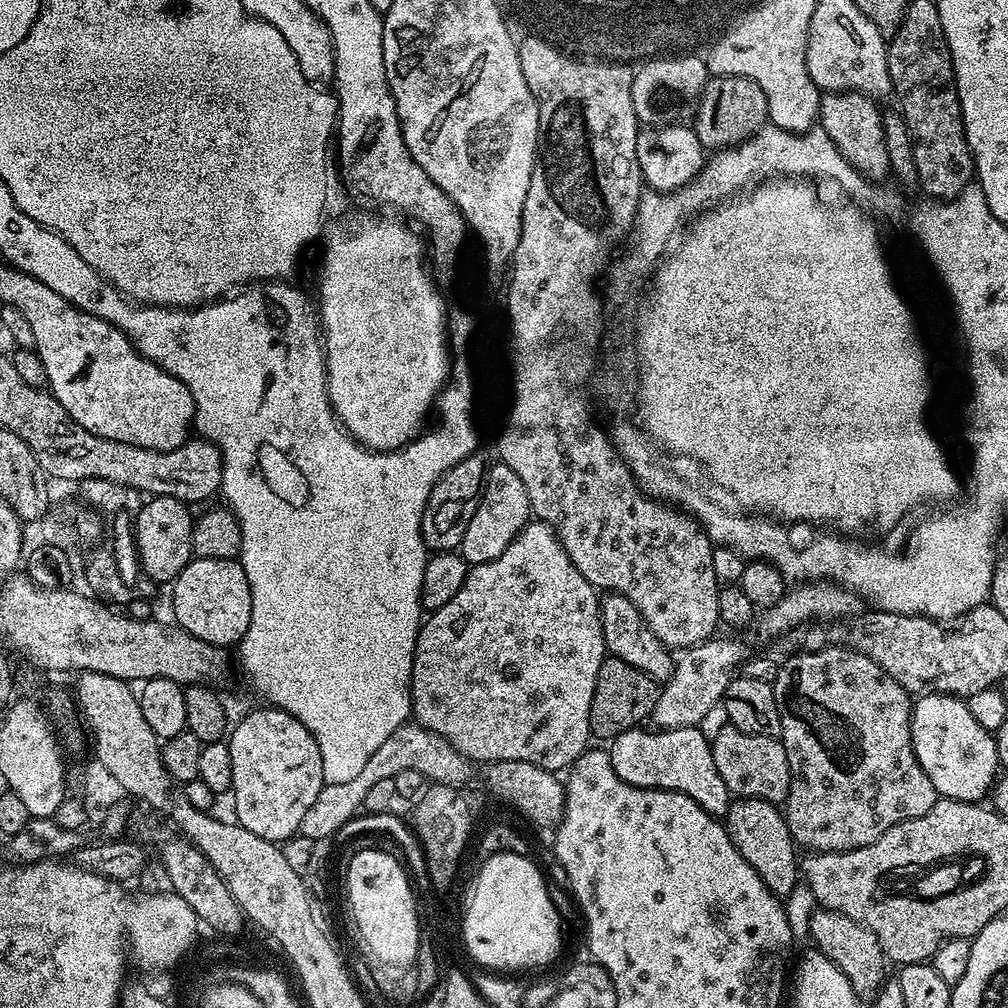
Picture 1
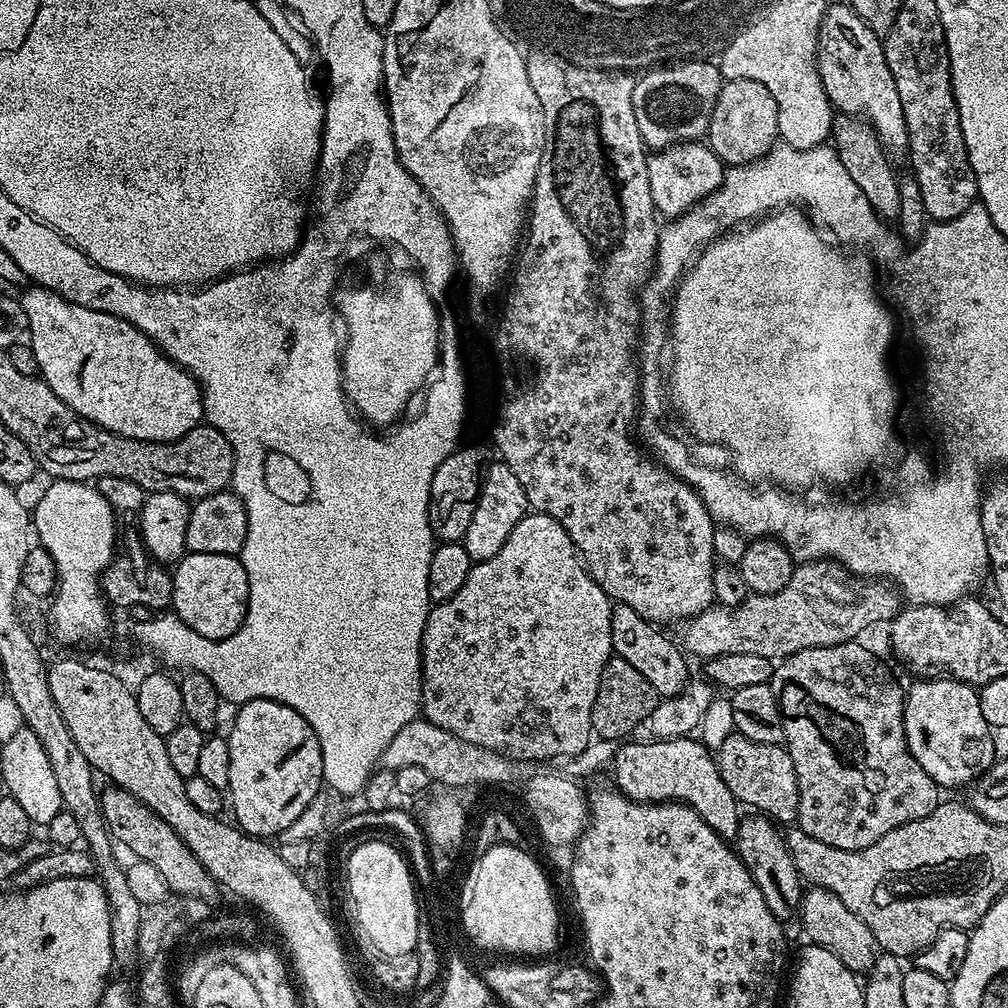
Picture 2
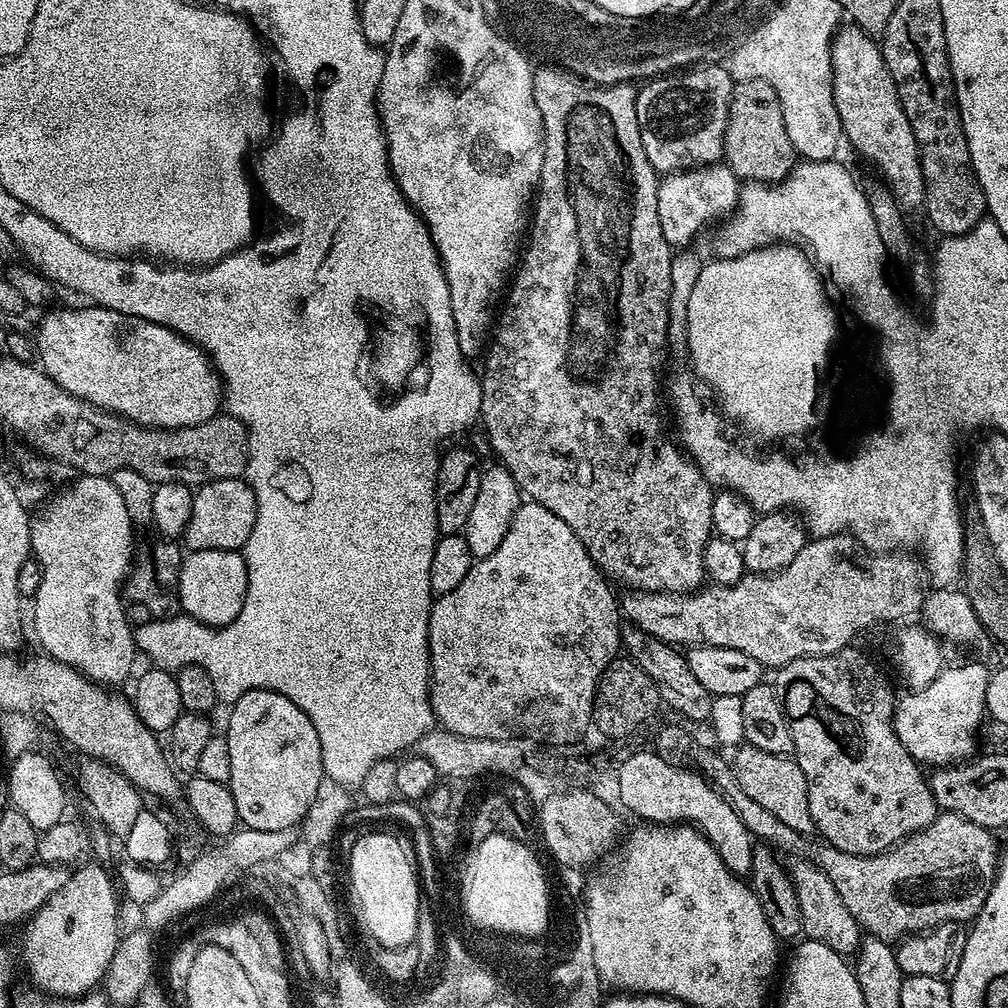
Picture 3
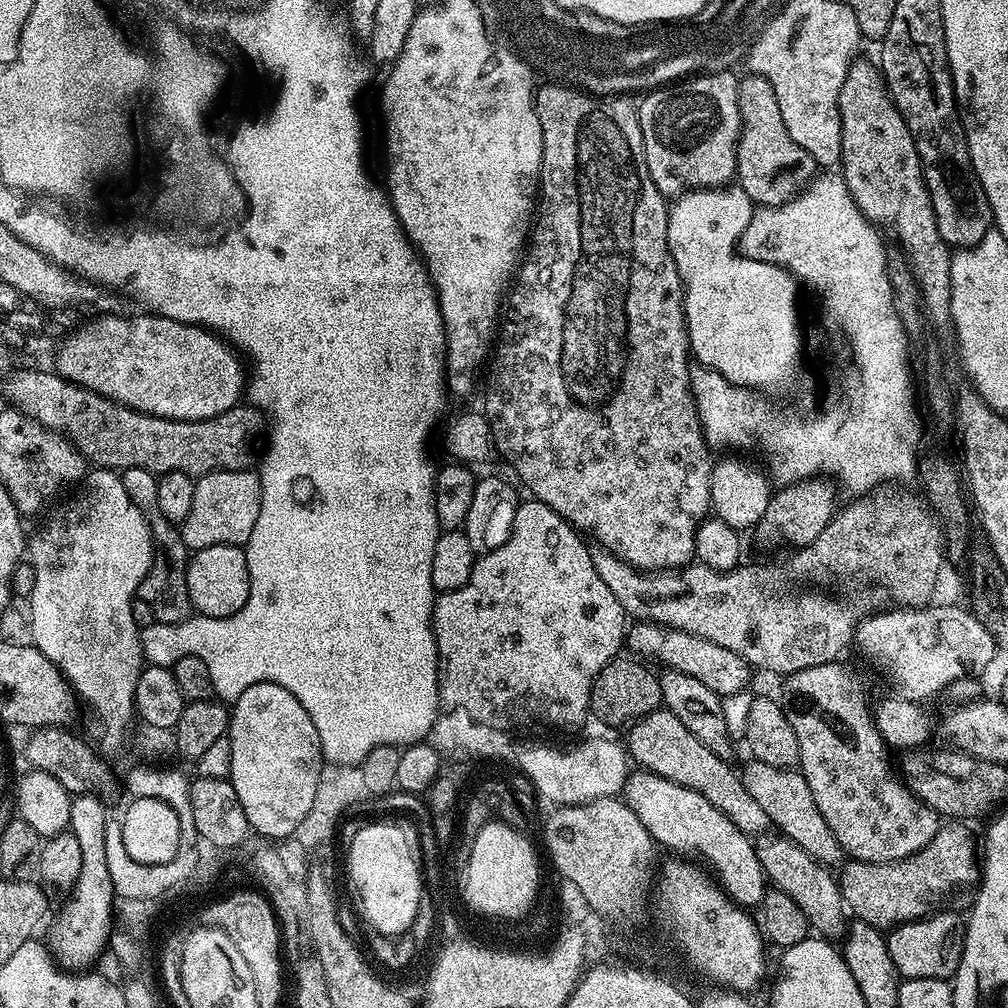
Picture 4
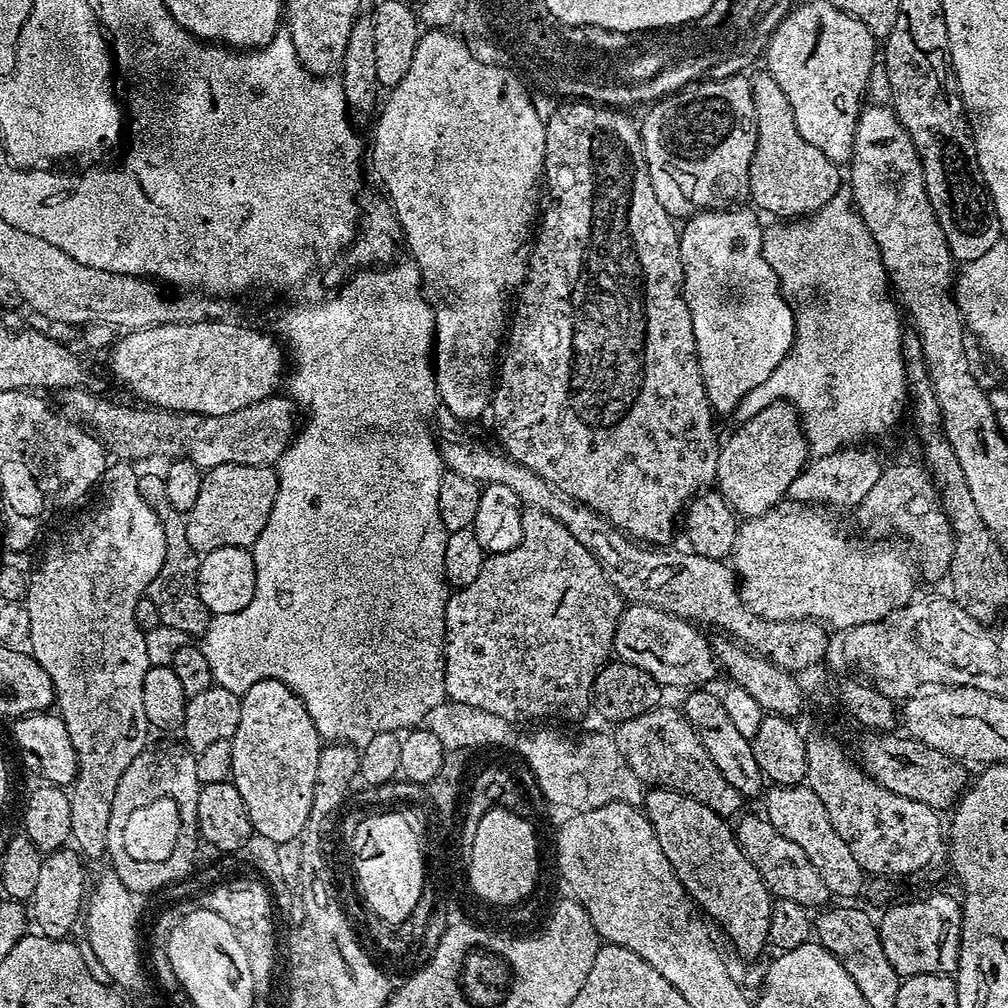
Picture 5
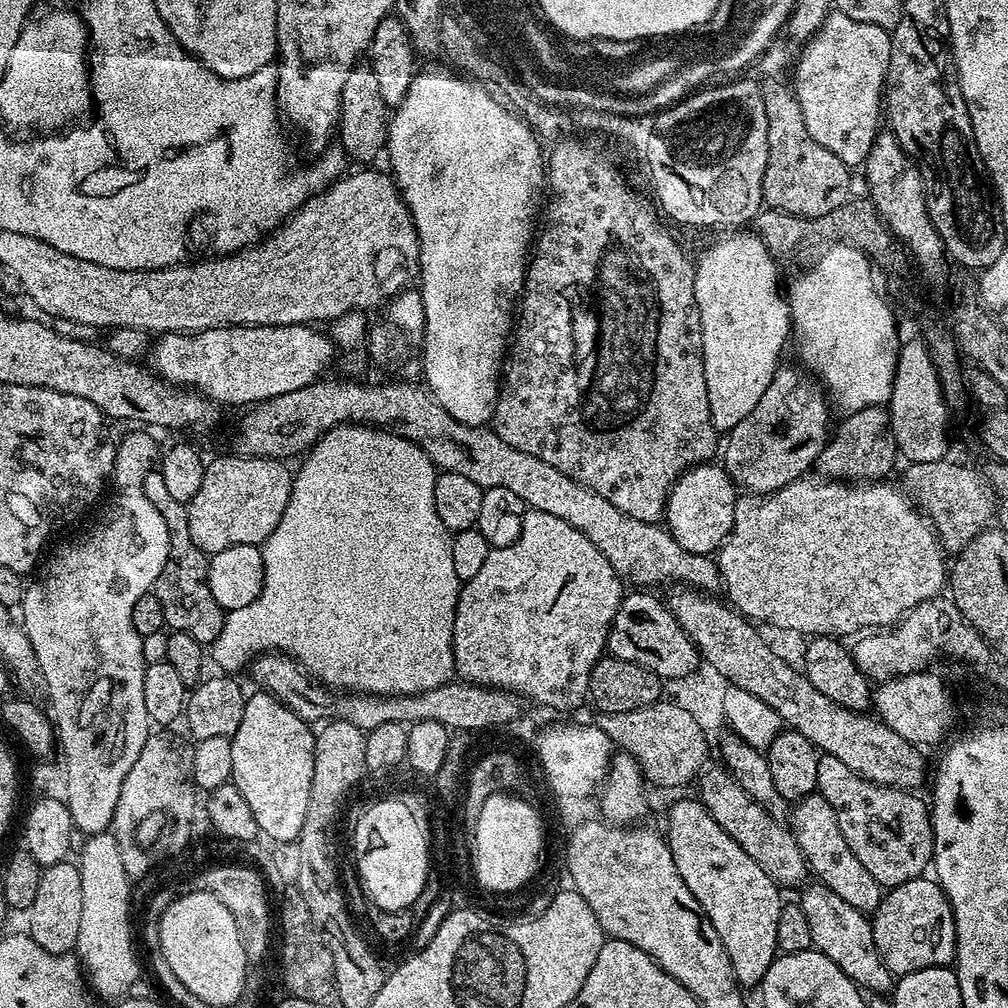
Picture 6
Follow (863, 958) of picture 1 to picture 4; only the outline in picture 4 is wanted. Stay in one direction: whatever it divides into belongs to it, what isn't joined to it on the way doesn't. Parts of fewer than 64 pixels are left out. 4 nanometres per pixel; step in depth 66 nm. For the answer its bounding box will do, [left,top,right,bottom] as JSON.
[756,838,846,938]

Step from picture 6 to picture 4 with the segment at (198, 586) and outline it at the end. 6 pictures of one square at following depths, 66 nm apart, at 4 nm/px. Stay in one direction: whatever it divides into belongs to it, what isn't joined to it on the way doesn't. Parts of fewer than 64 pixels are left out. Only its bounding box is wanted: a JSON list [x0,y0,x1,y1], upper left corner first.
[122,468,194,624]

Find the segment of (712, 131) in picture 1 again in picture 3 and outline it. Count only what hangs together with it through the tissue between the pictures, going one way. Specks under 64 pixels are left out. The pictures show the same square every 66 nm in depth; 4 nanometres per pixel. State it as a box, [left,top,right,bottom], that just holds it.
[723,79,796,183]

